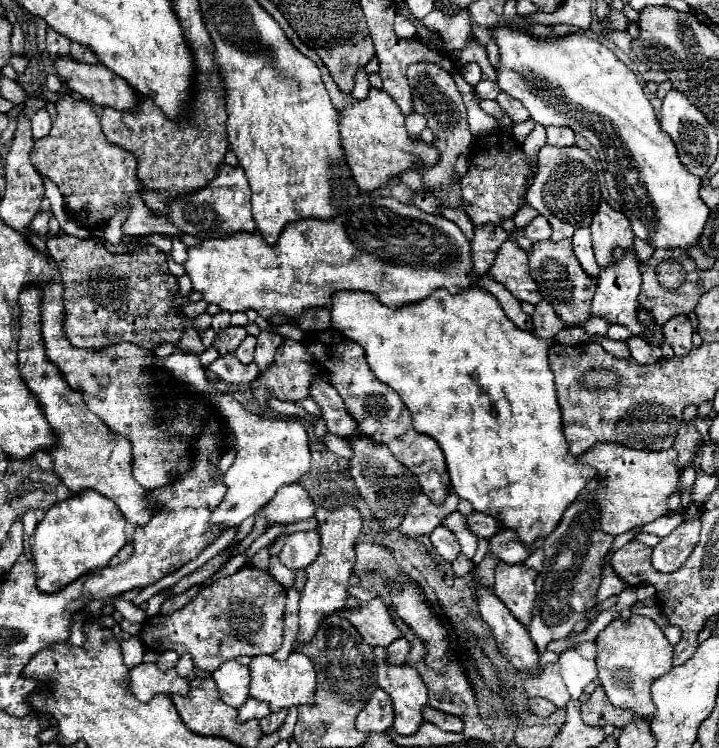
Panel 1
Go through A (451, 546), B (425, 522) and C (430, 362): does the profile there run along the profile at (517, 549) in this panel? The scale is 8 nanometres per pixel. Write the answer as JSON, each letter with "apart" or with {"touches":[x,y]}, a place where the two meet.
{"A":"apart","B":"apart","C":{"touches":[516,537]}}

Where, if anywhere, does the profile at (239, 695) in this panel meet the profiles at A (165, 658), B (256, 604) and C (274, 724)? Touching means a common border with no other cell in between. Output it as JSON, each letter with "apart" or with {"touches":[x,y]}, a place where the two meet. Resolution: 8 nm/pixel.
{"A":"apart","B":{"touches":[222,664]},"C":"apart"}

